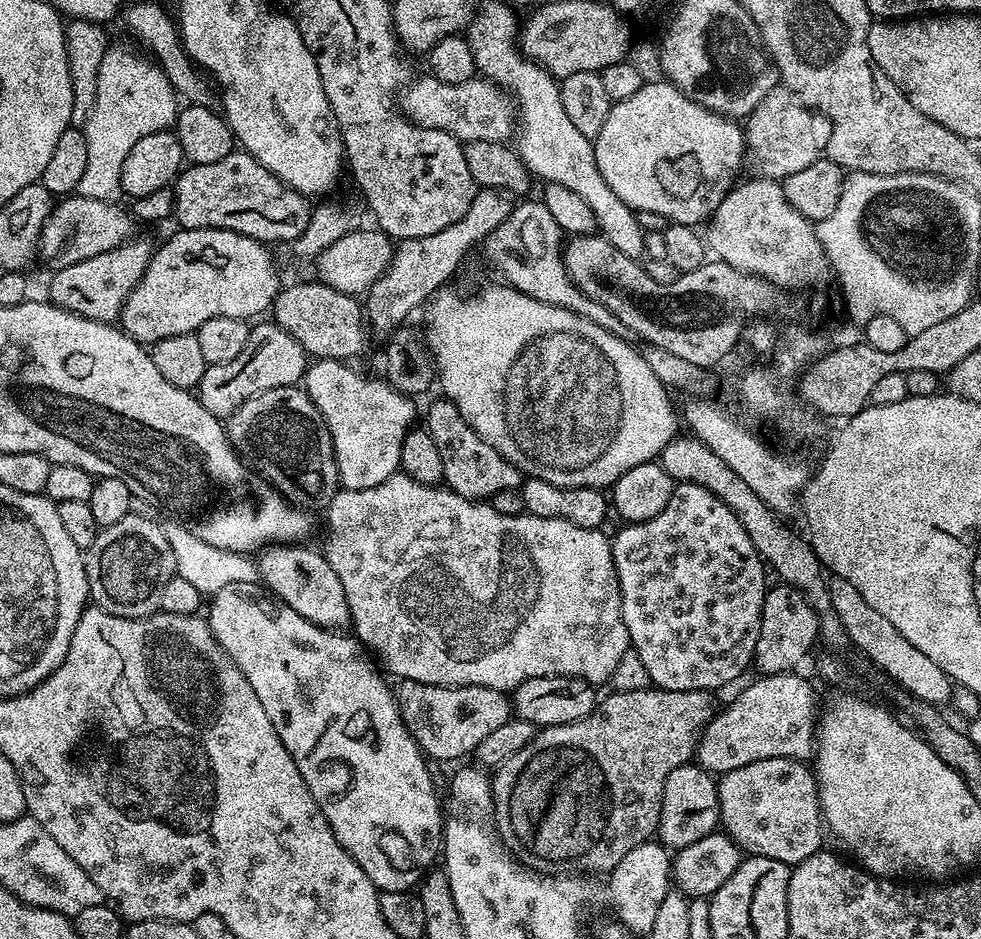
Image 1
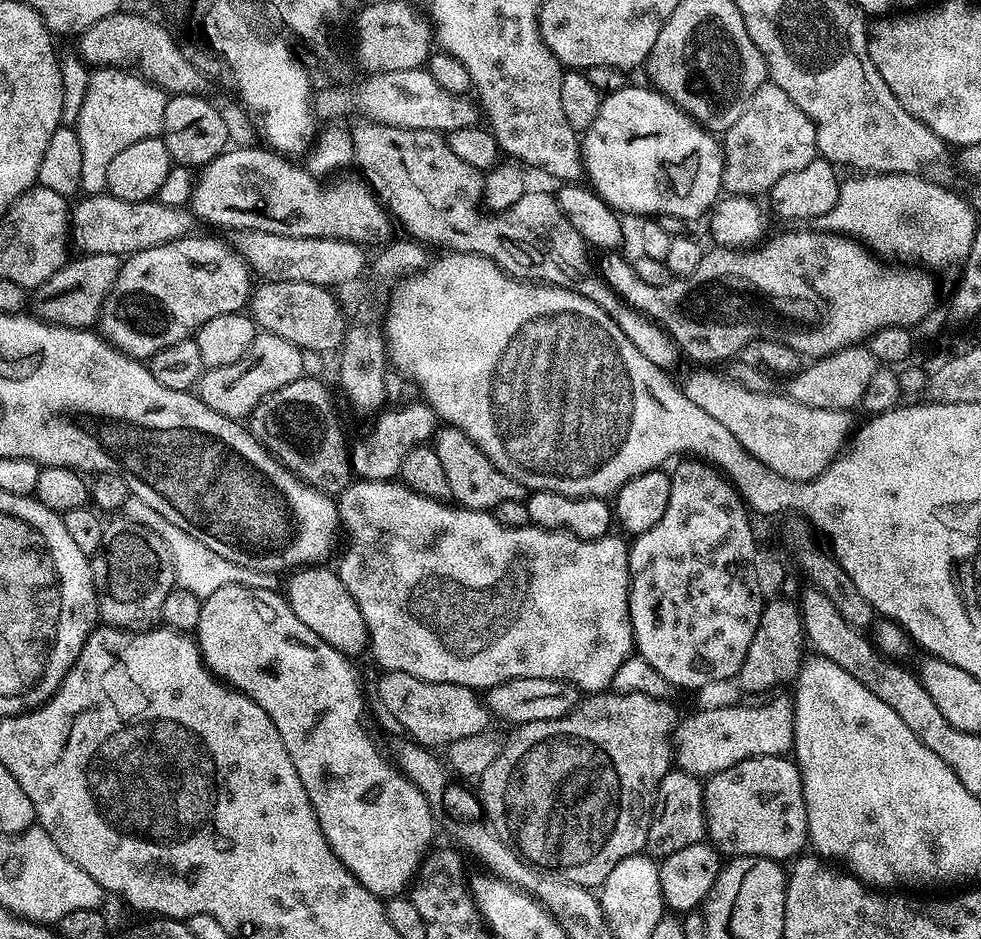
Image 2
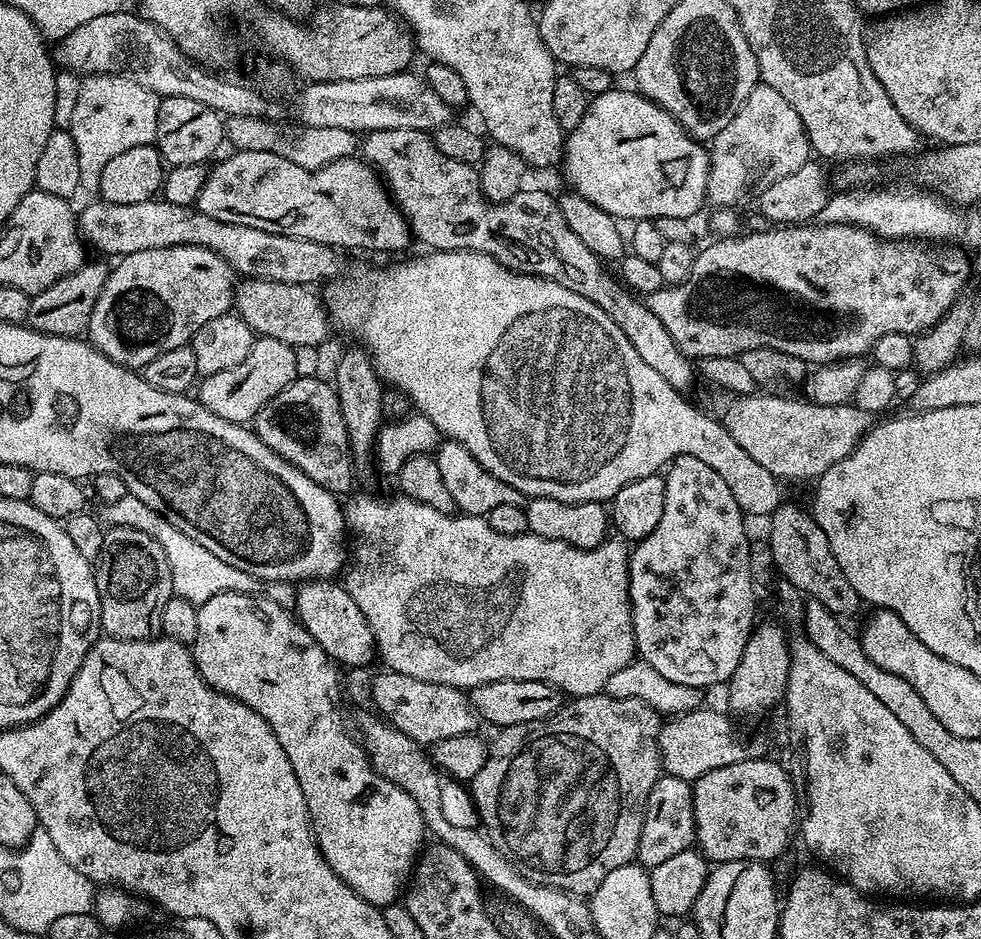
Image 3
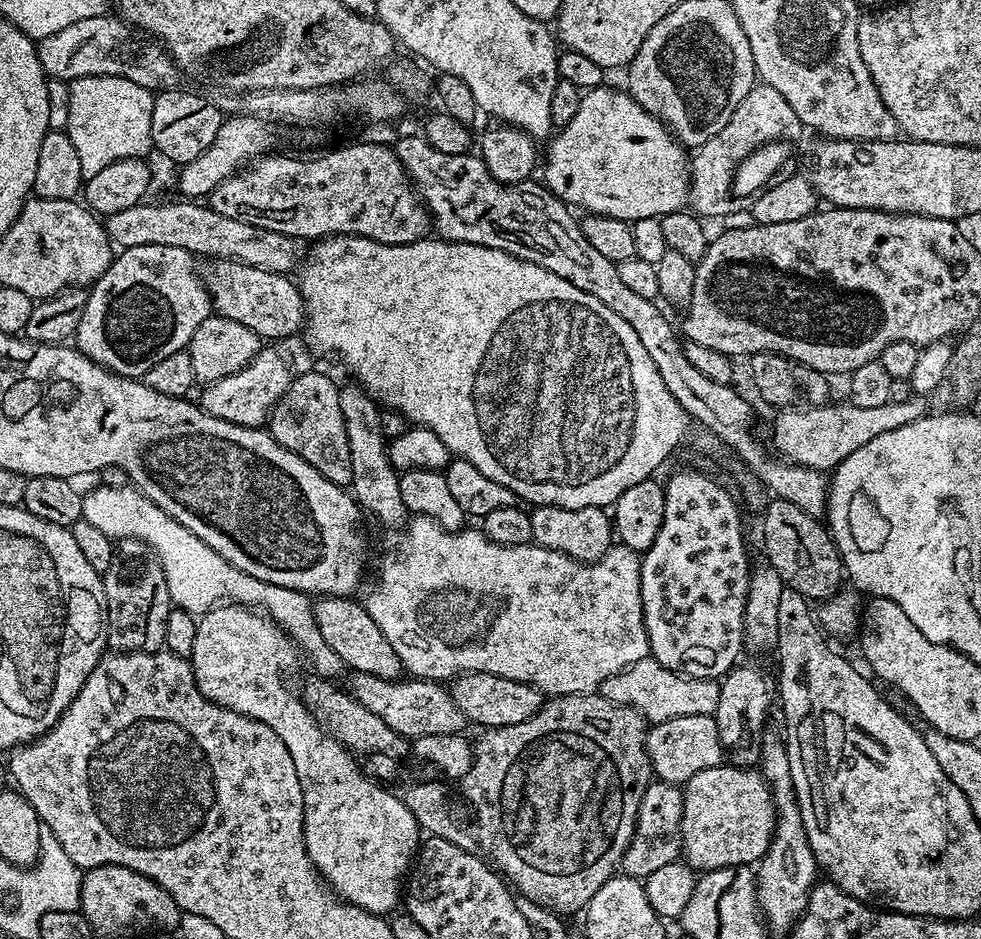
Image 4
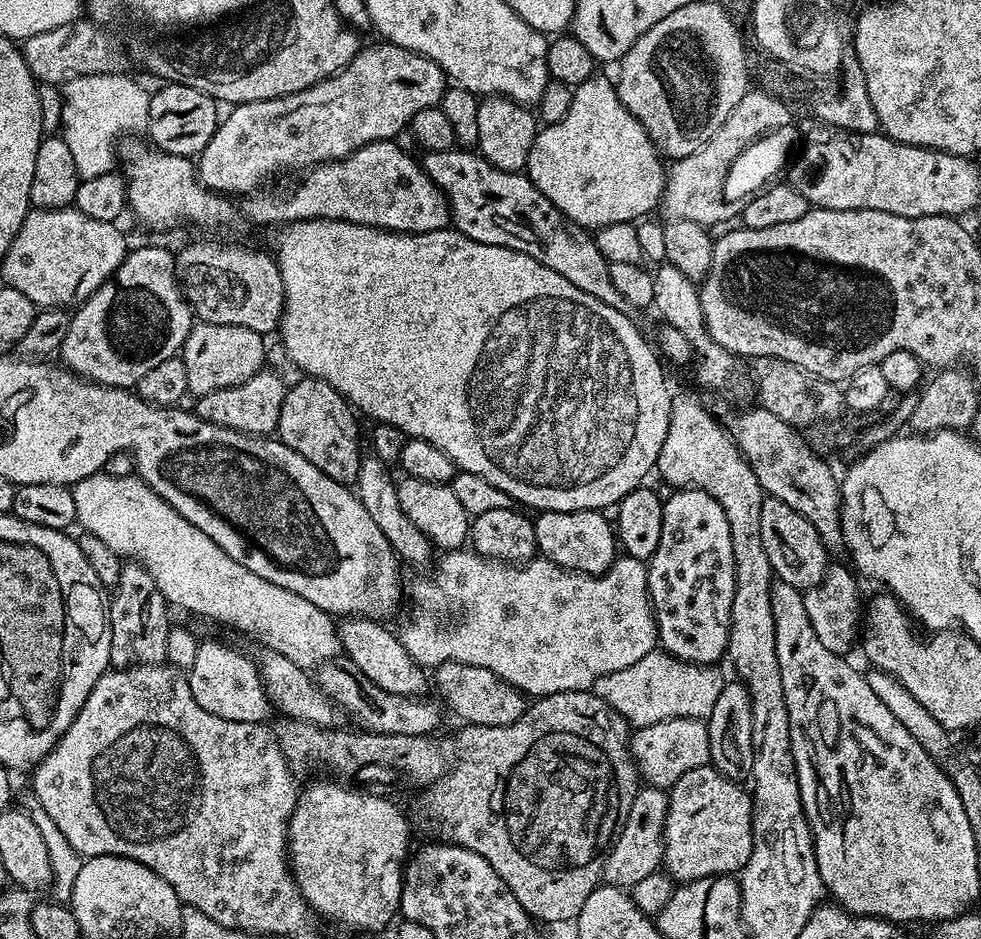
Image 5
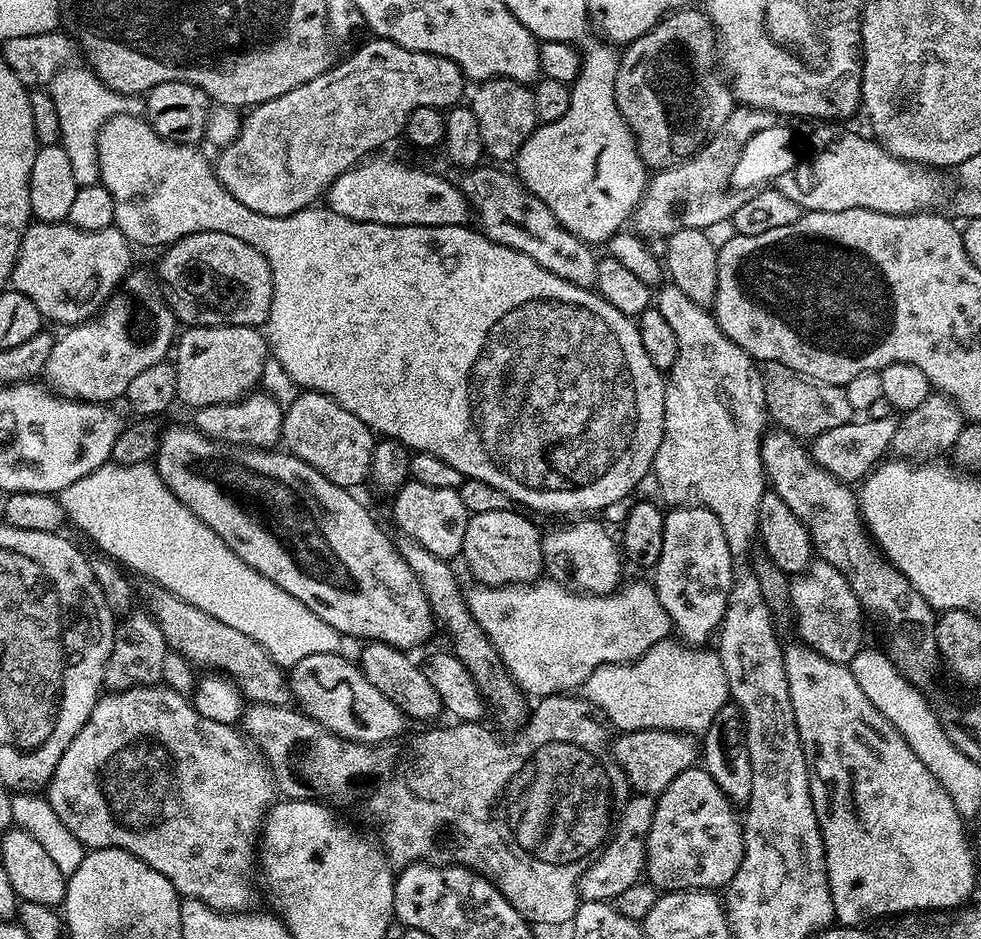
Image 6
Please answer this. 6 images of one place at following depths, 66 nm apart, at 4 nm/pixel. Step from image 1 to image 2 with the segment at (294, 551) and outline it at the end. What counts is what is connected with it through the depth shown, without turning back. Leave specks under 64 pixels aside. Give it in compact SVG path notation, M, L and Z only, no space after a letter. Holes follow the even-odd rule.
M300 566L289 575L292 577L286 580L288 605L290 610L294 610L294 614L298 614L302 626L310 626L310 630L314 630L314 634L318 634L322 642L334 646L344 656L359 657L359 652L369 647L362 610L358 610L358 602L350 598L350 590L346 590L346 586L340 581L339 571L332 569L331 572L324 567L328 566Z

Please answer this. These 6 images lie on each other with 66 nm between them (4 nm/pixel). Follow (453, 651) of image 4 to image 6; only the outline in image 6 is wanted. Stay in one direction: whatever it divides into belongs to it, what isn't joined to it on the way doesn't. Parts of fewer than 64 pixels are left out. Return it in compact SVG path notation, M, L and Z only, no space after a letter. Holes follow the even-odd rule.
M541 578L530 584L472 586L467 589L466 599L470 614L488 636L516 685L521 692L535 698L571 693L579 689L598 666L629 664L646 654L650 646L669 639L674 632L666 610L662 610L662 602L658 602L656 589L647 579L621 583L615 592L585 594L565 588L557 580Z

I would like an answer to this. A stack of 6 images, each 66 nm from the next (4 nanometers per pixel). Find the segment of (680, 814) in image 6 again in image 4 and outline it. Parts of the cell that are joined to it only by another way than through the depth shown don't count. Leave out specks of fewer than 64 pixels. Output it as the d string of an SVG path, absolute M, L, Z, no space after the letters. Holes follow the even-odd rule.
M722 762L710 770L701 770L699 774L694 774L694 778L683 785L682 791L684 816L680 820L680 834L682 856L689 868L703 874L726 866L752 866L764 856L775 824L775 808L770 785L755 767L736 768L733 764Z

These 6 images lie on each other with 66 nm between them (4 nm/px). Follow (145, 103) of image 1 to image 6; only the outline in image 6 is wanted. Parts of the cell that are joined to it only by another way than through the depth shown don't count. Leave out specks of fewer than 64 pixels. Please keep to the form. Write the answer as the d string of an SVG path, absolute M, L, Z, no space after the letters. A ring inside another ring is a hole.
M76 67L61 68L46 86L46 91L48 97L54 102L54 110L58 110L58 126L60 127L58 143L70 157L74 180L77 187L80 187L99 183L98 134L110 118L131 113L133 101L120 92L110 90L110 86L103 84L87 67Z

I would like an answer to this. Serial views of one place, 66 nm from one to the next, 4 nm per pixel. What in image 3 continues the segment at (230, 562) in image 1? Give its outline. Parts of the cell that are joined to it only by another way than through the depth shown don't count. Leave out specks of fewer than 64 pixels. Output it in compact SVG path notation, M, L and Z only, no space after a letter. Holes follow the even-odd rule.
M129 494L126 498L118 498L118 502L107 505L106 512L112 519L113 525L121 524L142 530L142 534L150 534L158 546L166 554L166 562L170 562L170 574L172 575L173 593L182 598L186 598L194 605L205 604L214 594L223 592L254 592L262 593L266 598L278 602L284 608L291 609L296 603L296 588L287 580L266 580L262 581L254 578L254 574L246 574L246 570L238 570L238 566L230 566L230 562L222 562L218 554L213 554L206 550L206 546L201 546L199 542L194 542L194 538L186 538L178 526L174 526L165 516L150 510L146 502L142 502L138 497Z

